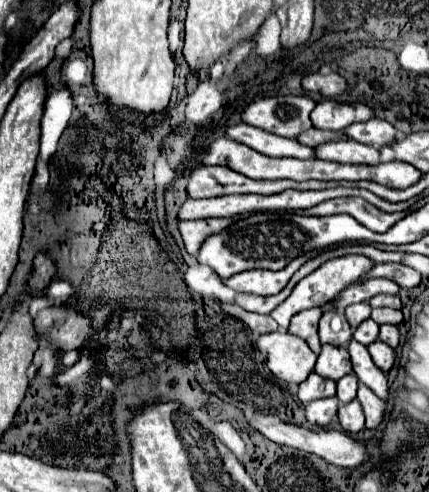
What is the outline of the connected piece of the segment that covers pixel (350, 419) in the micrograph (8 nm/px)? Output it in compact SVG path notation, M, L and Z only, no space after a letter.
M353 400L353 402L349 402L349 404L339 408L339 422L341 422L345 432L353 432L355 434L355 432L363 430L365 416L363 416L363 408L361 408L359 400Z

